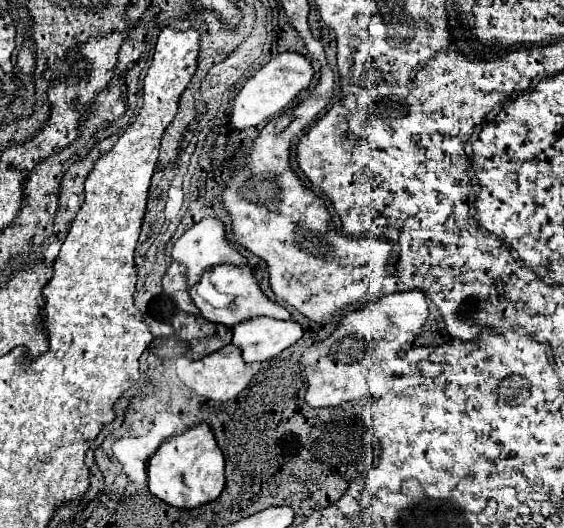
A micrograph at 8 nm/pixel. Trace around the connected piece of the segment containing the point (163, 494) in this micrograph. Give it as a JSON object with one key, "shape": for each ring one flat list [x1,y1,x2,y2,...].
{"shape":[[197,423,185,429,185,433,167,437,161,443,161,447,155,451,155,455,149,461,147,485,155,497,167,501,169,505,193,509,219,497,219,493,225,487,223,469,225,469,225,459,215,443,211,427,207,423]]}

